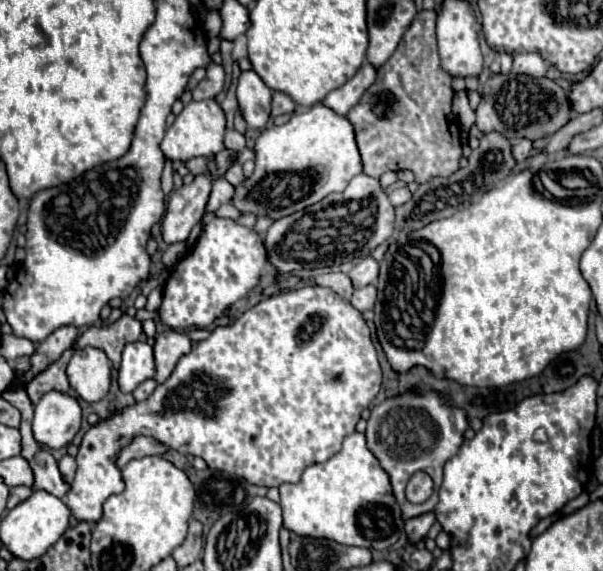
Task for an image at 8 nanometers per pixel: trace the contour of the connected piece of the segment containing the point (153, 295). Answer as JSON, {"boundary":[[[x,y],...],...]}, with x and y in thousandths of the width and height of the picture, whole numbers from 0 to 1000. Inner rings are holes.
{"boundary":[[[257,504],[244,520],[240,541],[245,545],[259,545],[264,541],[270,518],[270,504]]]}

